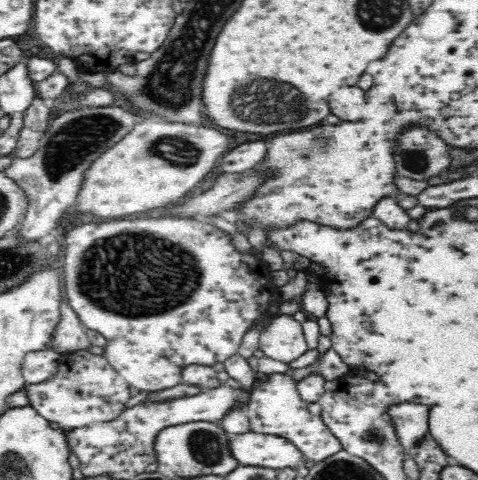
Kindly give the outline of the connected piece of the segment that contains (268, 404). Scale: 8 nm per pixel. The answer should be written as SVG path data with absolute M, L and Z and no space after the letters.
M276 374L267 376L266 381L256 381L251 394L253 398L245 412L254 432L290 439L290 442L306 455L307 461L314 463L321 462L343 449L340 439L334 436L322 417L310 413L296 389L296 382L293 382L288 374Z

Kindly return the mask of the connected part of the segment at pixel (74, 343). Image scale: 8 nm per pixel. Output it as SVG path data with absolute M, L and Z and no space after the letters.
M68 299L61 301L60 311L62 311L62 320L60 320L60 325L57 326L54 336L55 352L62 355L63 353L87 350L91 343L86 329Z

